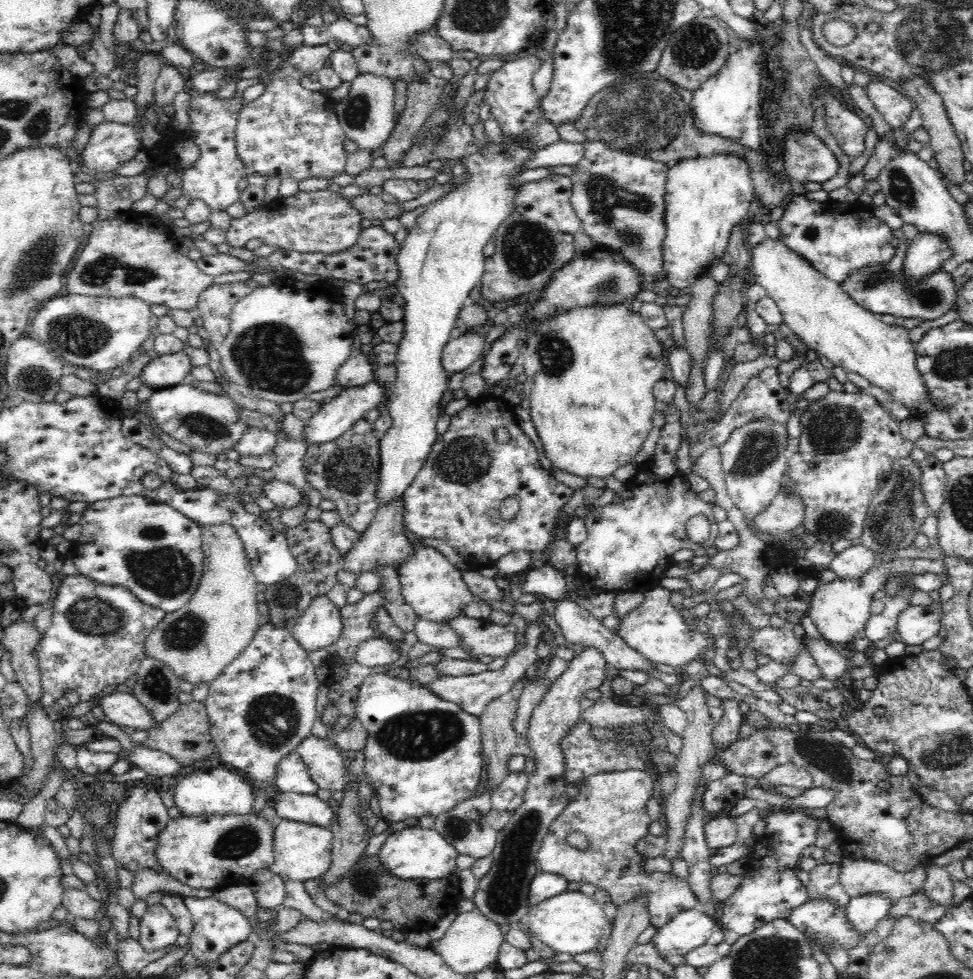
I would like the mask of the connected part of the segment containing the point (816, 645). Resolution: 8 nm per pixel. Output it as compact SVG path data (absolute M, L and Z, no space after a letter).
M805 634L802 636L802 643L816 659L816 664L821 668L823 676L833 682L847 676L851 669L850 660L842 656L838 647L824 639L811 639Z

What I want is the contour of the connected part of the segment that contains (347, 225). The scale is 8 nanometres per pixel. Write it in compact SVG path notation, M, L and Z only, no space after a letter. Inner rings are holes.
M328 189L298 191L290 198L276 198L265 204L264 208L256 208L242 218L232 218L231 227L226 231L225 243L232 248L242 248L249 240L261 238L275 249L294 250L302 254L338 254L356 244L362 232L363 219L356 207L350 204L349 198L339 192Z

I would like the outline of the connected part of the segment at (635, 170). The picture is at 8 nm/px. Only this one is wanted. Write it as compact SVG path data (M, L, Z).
M586 140L583 145L584 156L573 166L573 172L569 176L572 181L570 200L580 219L580 231L592 240L595 247L621 254L644 279L652 280L657 274L666 278L662 244L666 238L664 210L668 165L664 161L644 158L625 150L612 150L600 141Z

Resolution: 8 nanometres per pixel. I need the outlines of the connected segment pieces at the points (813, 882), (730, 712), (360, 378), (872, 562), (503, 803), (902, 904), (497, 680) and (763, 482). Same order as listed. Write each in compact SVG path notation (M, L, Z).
M840 864L816 865L809 873L807 883L808 901L815 899L832 901L844 909L851 899L840 884Z
M723 699L721 708L724 710L723 716L712 731L713 748L730 746L740 736L743 717L739 710L739 703L733 699Z
M355 343L353 345L351 355L336 371L336 378L333 384L338 384L343 390L368 384L368 382L375 380L372 364L362 354L362 351L360 351L360 344Z
M851 545L837 554L830 564L829 570L834 571L838 578L860 578L876 565L876 554L866 546Z
M512 772L493 790L491 808L498 811L514 812L523 801L529 774Z
M923 890L918 895L902 898L892 905L885 918L898 919L900 916L910 916L915 921L934 925L944 914L948 907L934 903L928 899Z
M539 619L531 621L527 623L523 636L519 635L520 643L517 649L508 656L504 665L498 670L491 670L489 668L478 674L462 676L442 675L440 678L436 678L434 682L430 682L426 687L434 694L440 696L442 700L458 704L468 714L479 717L487 708L488 702L492 702L494 698L510 691L521 677L530 675L535 663L539 660L538 653L536 652L538 640L545 633L547 633L547 630Z
M757 419L734 430L728 441L719 447L728 495L743 512L745 525L748 527L760 512L771 506L772 500L781 490L790 457L787 452L788 437L784 423Z

